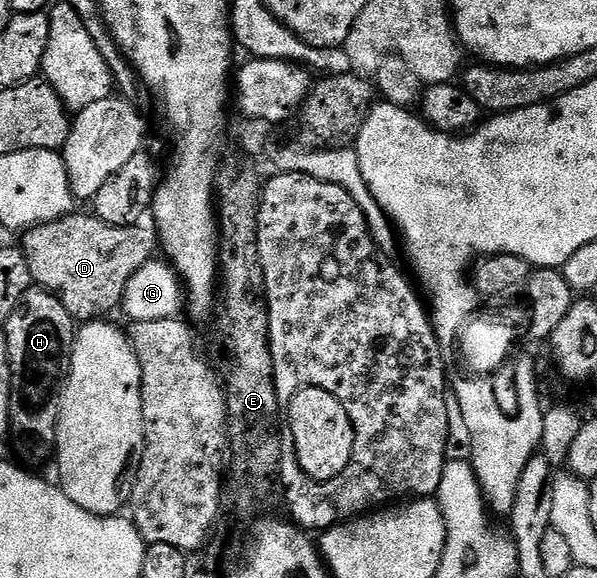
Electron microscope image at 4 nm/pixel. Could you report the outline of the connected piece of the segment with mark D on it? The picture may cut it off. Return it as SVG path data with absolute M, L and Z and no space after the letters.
M73 212L65 218L32 227L23 235L22 249L30 264L33 283L57 295L66 312L70 312L70 316L77 323L87 324L107 319L111 310L121 309L130 276L134 276L134 272L142 268L142 264L153 261L155 254L152 253L158 250L157 231L151 225L144 225L111 226L91 212Z

